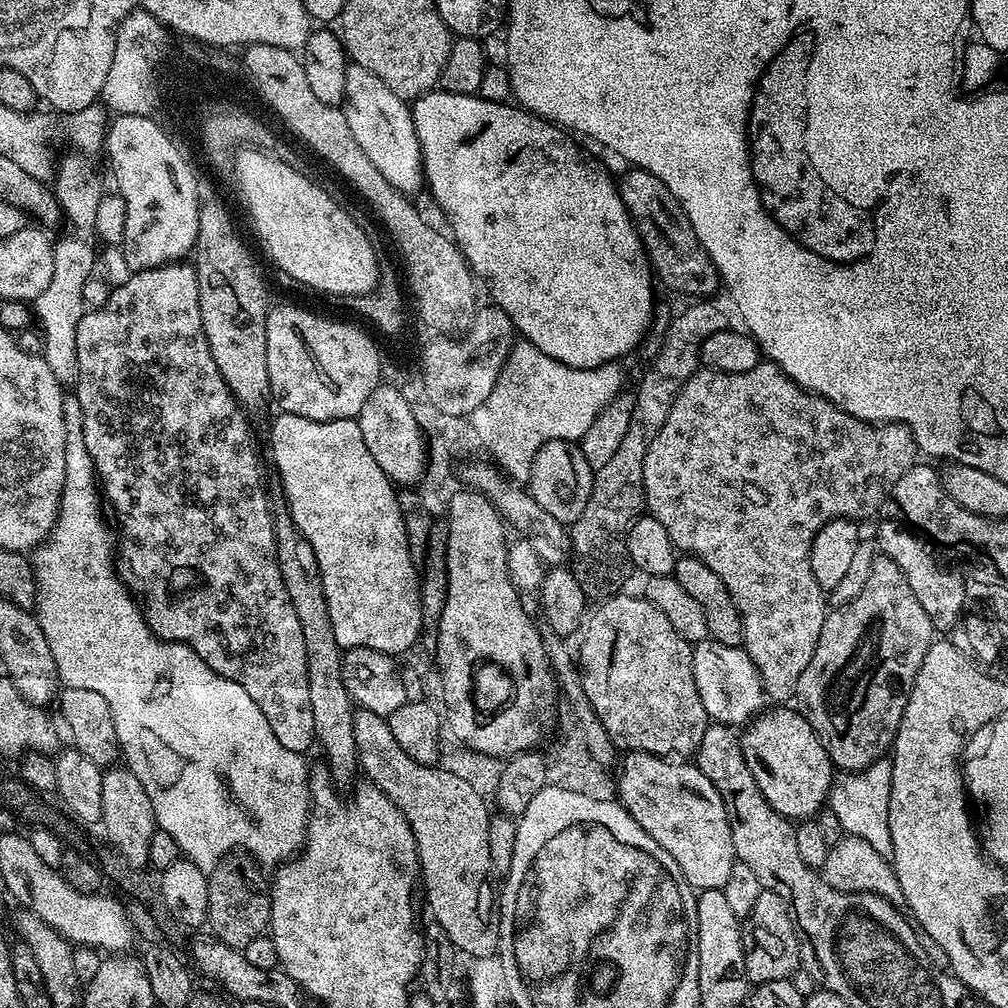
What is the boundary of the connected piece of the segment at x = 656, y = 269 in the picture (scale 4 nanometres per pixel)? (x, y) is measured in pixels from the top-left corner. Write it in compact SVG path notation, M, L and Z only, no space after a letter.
M632 168L619 177L618 187L632 225L638 230L644 244L655 279L684 296L692 296L688 298L715 297L712 295L716 287L719 289L722 284L720 274L702 242L698 242L698 234L694 234L694 226L690 226L686 210L682 210L678 198L666 190L666 182L658 182L654 174L643 172L641 168Z

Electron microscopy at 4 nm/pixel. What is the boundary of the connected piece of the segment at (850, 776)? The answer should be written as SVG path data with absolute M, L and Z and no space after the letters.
M885 758L876 760L861 772L846 772L837 775L828 792L827 807L832 807L832 816L840 823L840 832L862 838L878 854L891 857L894 842L890 842L890 778L892 761Z

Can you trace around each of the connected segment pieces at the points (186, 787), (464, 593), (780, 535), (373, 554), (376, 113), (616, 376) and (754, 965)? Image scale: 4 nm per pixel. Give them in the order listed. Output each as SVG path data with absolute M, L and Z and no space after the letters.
M74 394L64 397L64 421L66 422L66 446L64 447L66 478L60 495L60 509L51 534L34 549L30 556L32 573L36 579L34 615L40 621L42 634L46 634L46 642L50 642L50 654L54 654L54 662L58 666L59 683L78 690L94 690L95 693L102 694L102 698L106 698L106 706L110 706L110 718L114 720L114 731L118 733L123 763L146 789L146 795L150 797L150 806L154 806L156 827L166 830L166 834L170 834L170 838L178 842L181 853L187 860L194 862L198 870L212 872L223 856L237 850L247 852L261 866L269 866L268 864L279 866L285 860L292 859L304 847L304 833L308 830L308 814L312 810L312 799L308 789L310 764L304 761L305 757L301 753L286 750L286 746L282 746L282 742L274 738L274 730L270 730L270 722L266 722L254 698L250 698L250 694L246 694L246 690L242 690L238 682L230 678L222 678L214 670L210 670L210 666L206 666L206 662L202 662L202 658L198 658L198 654L194 654L190 646L175 644L172 640L160 640L152 633L144 617L143 607L130 595L128 587L120 581L120 573L114 567L114 536L113 533L112 536L108 533L108 528L100 517L102 496L94 479L96 468L92 465L90 450L86 450L86 442L82 434L82 410Z
M479 490L459 491L453 494L448 503L446 513L447 548L445 550L445 566L448 569L449 596L446 598L446 606L442 612L440 632L437 634L437 648L434 659L440 663L440 673L438 679L443 688L442 712L446 717L446 728L452 731L451 735L464 745L474 751L484 755L501 758L511 758L520 752L531 752L548 735L553 735L558 724L558 705L556 706L556 696L558 700L557 676L552 672L551 662L547 658L547 650L544 648L545 637L540 636L534 621L528 617L528 612L524 609L521 593L516 591L512 585L512 579L508 577L508 546L509 537L504 537L506 521L496 508L495 504Z
M762 362L758 366L754 366L754 370L746 370L742 374L698 370L688 379L686 386L682 386L678 398L674 398L674 406L670 406L670 418L666 418L666 426L662 426L662 430L658 430L654 442L650 442L650 450L646 450L646 458L642 466L644 503L650 515L658 522L662 522L662 527L666 530L666 534L670 534L672 545L674 545L676 549L689 556L702 558L702 562L706 562L706 566L710 566L710 570L714 570L714 574L718 574L718 578L722 578L722 582L726 582L726 590L730 590L730 598L734 598L734 606L738 606L740 617L742 618L742 626L744 627L744 643L742 647L754 662L754 666L760 671L764 694L769 701L788 702L795 697L798 678L802 678L802 670L806 670L806 666L810 666L810 658L814 658L814 650L818 646L818 634L822 634L822 622L826 615L826 592L825 589L818 586L818 582L814 578L814 570L810 570L810 550L812 549L812 543L818 534L818 530L822 530L822 526L826 526L826 522L830 522L831 520L855 520L857 522L863 522L867 516L874 515L876 511L877 515L877 513L885 507L889 497L891 497L894 482L898 482L898 478L902 478L902 474L906 474L906 470L910 470L912 465L917 463L917 449L912 446L904 448L907 444L911 445L912 443L912 432L908 429L907 424L868 424L864 420L854 418L850 414L846 414L846 410L834 406L826 398L822 398L814 392L808 392L805 388L797 386L777 364L771 362Z
M280 412L277 420L272 424L272 460L276 463L276 472L280 475L280 484L284 487L284 496L288 499L286 510L292 516L296 529L310 542L314 550L314 558L318 562L318 570L322 578L322 586L326 594L326 606L330 610L330 623L334 626L334 638L338 638L341 649L369 648L378 650L386 655L396 658L399 652L407 648L417 647L421 639L422 610L420 609L420 583L418 579L418 564L412 559L408 543L406 542L406 526L404 525L404 512L400 506L400 498L393 481L374 462L374 454L366 446L362 438L362 430L355 419L351 420L311 420L295 416L289 412Z
M350 62L346 68L346 94L342 107L358 146L365 151L382 176L405 195L413 195L412 192L420 188L422 190L425 179L420 139L414 130L409 103L394 94L382 78L364 66Z
M520 338L515 341L508 355L508 361L498 372L498 382L494 382L494 390L486 397L486 402L474 410L471 417L476 421L477 432L480 432L492 451L499 453L500 460L504 461L506 470L503 475L512 482L527 481L536 452L546 442L555 440L570 440L579 442L594 426L598 414L608 405L615 396L620 395L624 384L624 372L619 363L603 364L597 368L571 368L554 358L550 354L542 354L538 346Z
M761 890L754 910L742 924L744 937L744 973L753 985L775 980L787 980L796 973L802 964L802 941L792 920L790 910L782 898L773 892Z

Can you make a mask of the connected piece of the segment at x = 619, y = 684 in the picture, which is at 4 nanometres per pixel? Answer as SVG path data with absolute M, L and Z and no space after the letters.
M613 594L596 608L596 613L589 615L586 620L586 627L583 629L582 637L584 641L580 644L580 652L578 648L578 664L582 669L586 696L590 700L590 704L597 712L598 718L601 719L602 726L606 728L607 734L620 750L631 750L633 752L649 752L651 756L662 756L665 758L688 758L696 753L698 746L702 742L702 734L706 734L710 723L706 710L702 706L702 698L698 694L698 686L694 682L694 670L692 669L692 650L693 645L683 640L678 634L678 630L674 630L674 626L670 626L670 618L666 618L666 614L662 614L662 610L658 610L658 606L654 606L648 600L636 596L624 596L625 594Z

